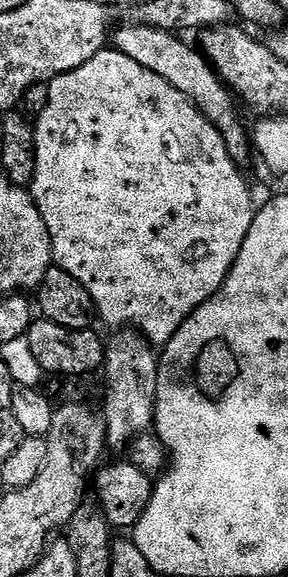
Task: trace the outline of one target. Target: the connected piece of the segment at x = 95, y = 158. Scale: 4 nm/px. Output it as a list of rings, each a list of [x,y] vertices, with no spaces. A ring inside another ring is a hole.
[[[115,51],[99,53],[94,55],[94,59],[82,63],[82,67],[69,73],[59,73],[47,84],[49,102],[39,110],[40,118],[34,121],[36,174],[30,192],[42,219],[46,219],[46,231],[50,231],[55,268],[74,275],[74,279],[90,291],[101,322],[113,325],[111,328],[116,331],[131,327],[143,333],[153,347],[166,346],[170,339],[174,339],[182,323],[186,323],[188,316],[220,290],[238,259],[238,251],[242,251],[242,243],[246,243],[246,235],[250,235],[250,223],[256,217],[256,209],[252,205],[248,181],[240,174],[243,173],[241,166],[226,151],[222,135],[218,135],[211,122],[200,113],[200,108],[190,103],[178,87],[154,75],[154,71],[146,71],[146,67],[134,63],[134,59],[126,55]]]

